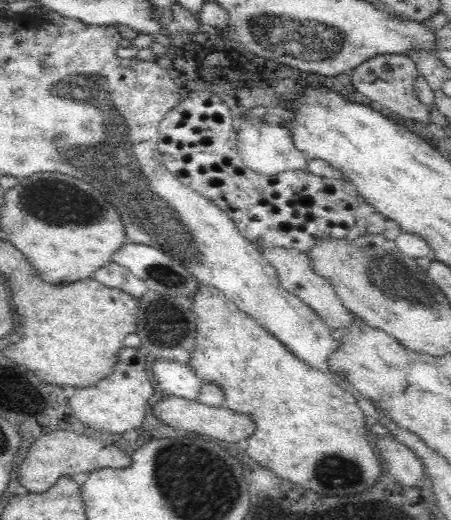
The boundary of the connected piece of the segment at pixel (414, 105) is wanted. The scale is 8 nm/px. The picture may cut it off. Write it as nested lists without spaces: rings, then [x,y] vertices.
[[[386,54],[386,56],[376,56],[368,62],[353,69],[352,80],[354,86],[360,90],[361,94],[368,97],[374,107],[402,118],[416,120],[420,124],[432,124],[432,114],[429,106],[423,104],[415,94],[415,82],[418,72],[414,63],[406,56],[397,54]]]

